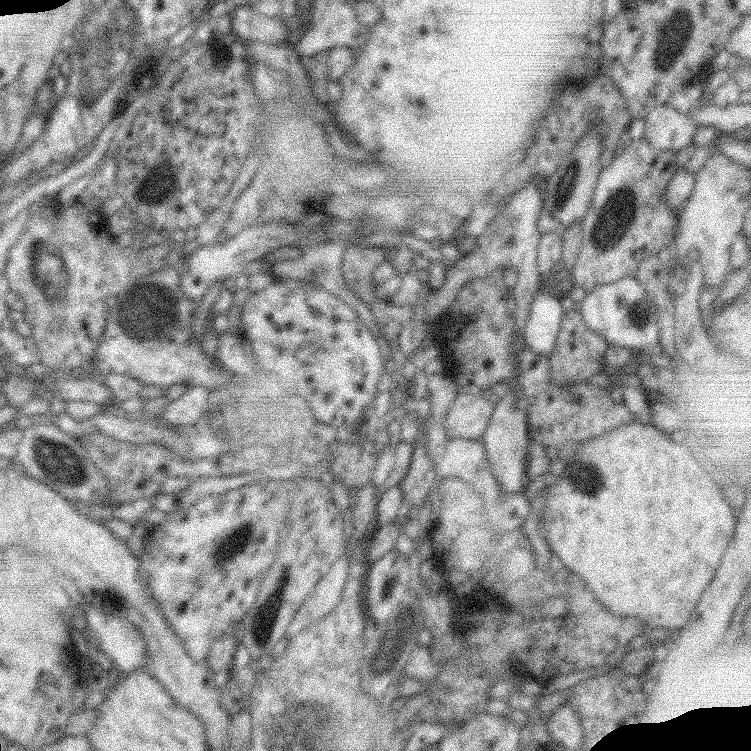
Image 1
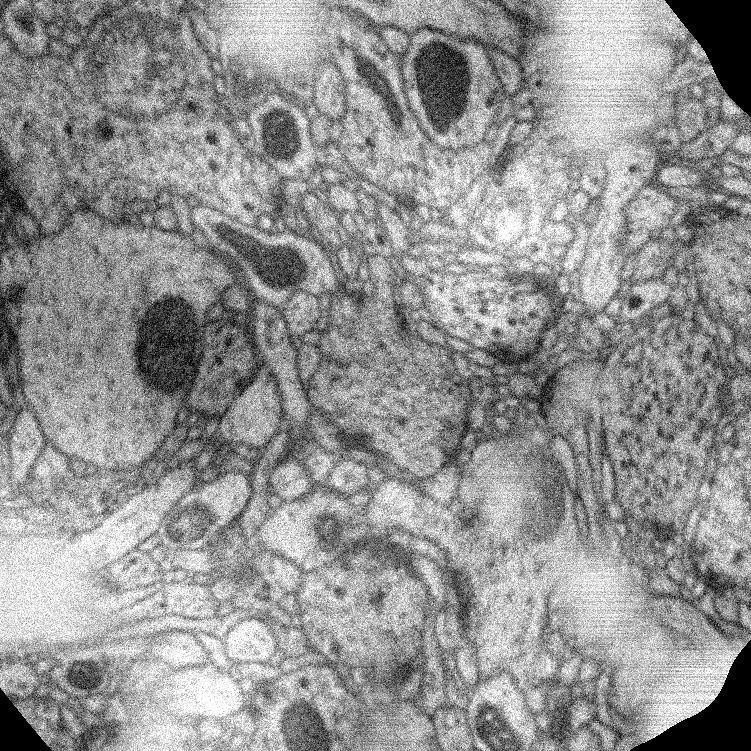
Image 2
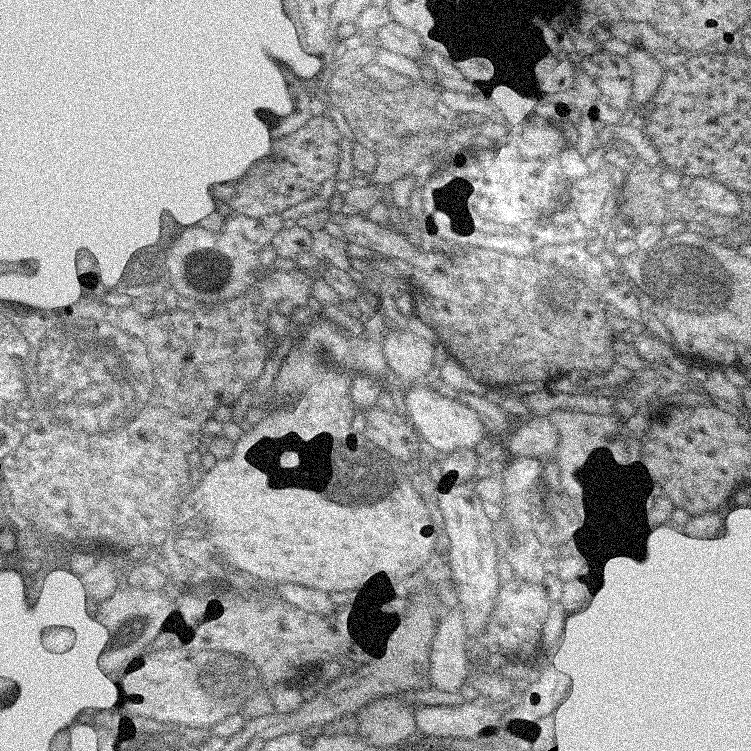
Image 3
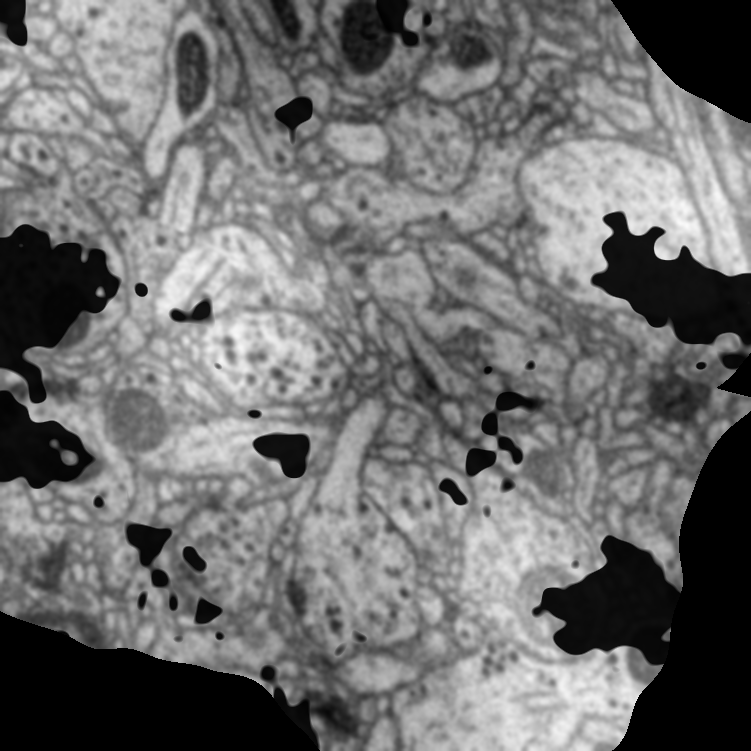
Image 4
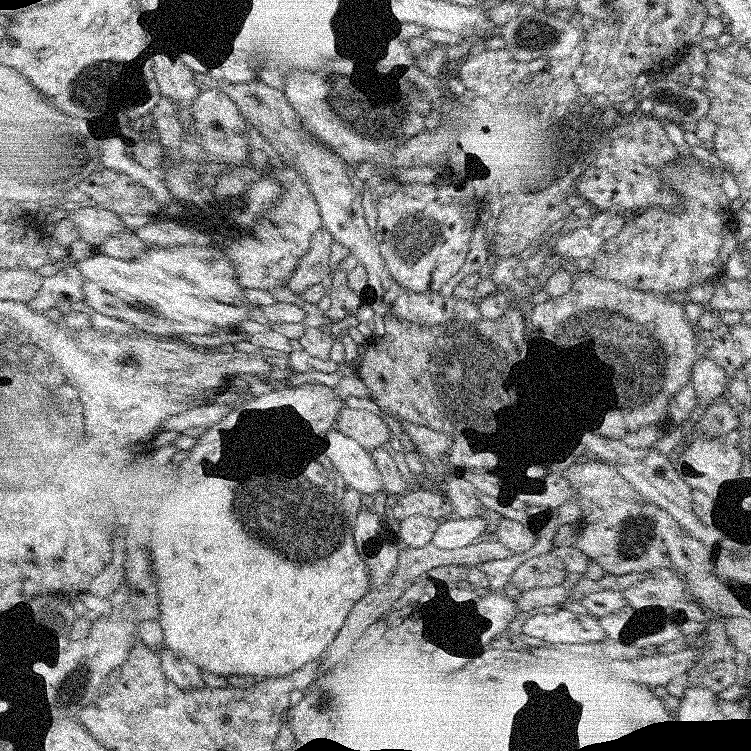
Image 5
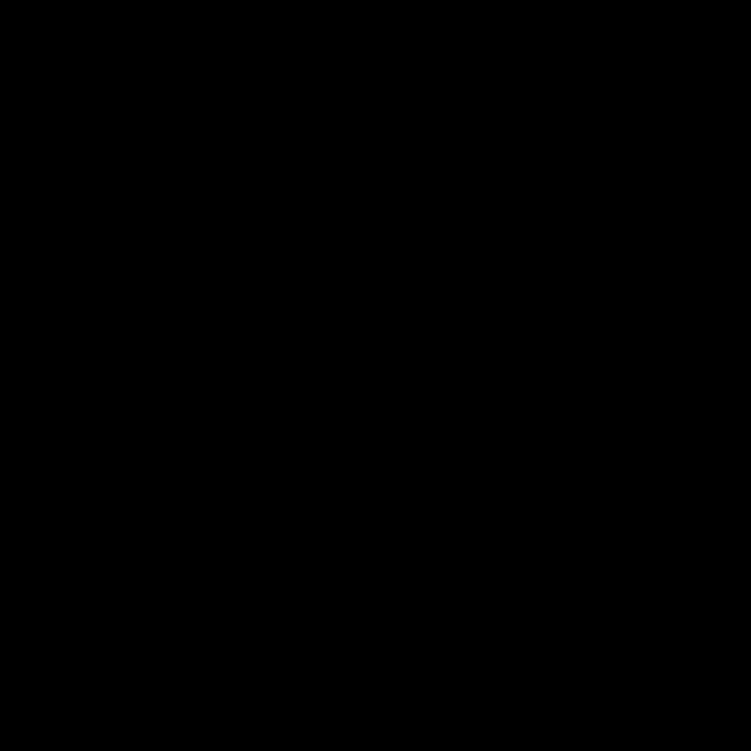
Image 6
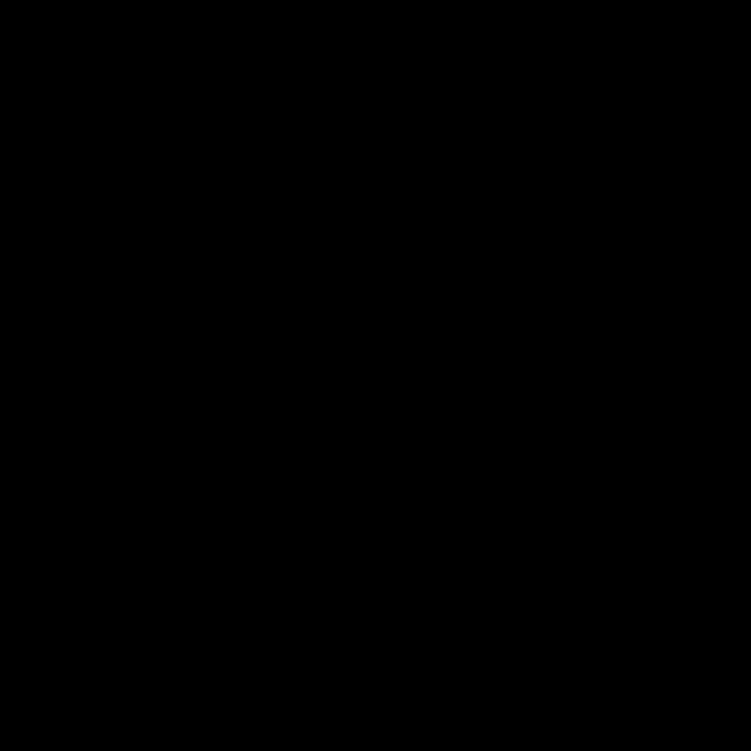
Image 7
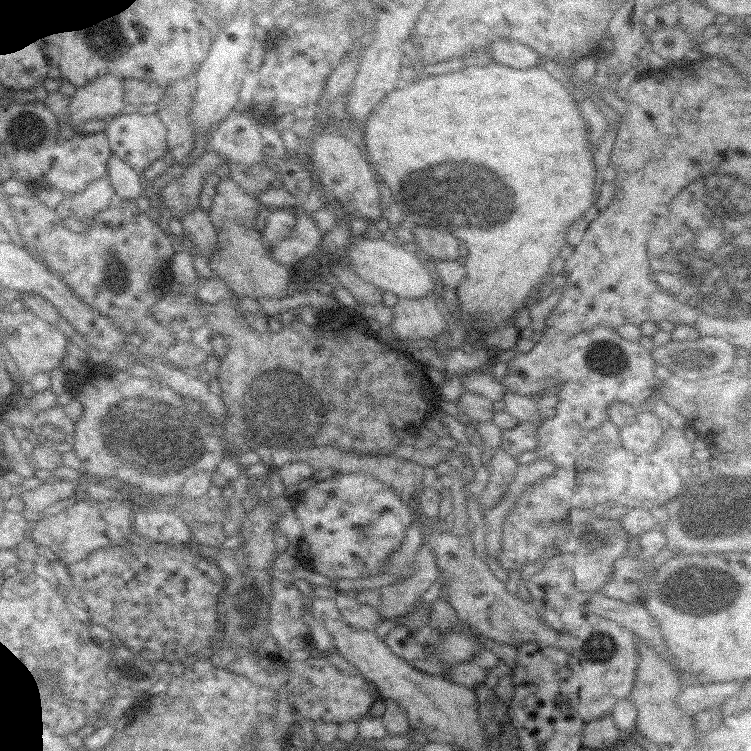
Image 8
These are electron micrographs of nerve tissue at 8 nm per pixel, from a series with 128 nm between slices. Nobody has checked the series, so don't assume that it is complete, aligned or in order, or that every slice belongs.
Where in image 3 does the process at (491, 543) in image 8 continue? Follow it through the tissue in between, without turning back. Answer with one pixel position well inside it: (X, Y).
(321, 203)

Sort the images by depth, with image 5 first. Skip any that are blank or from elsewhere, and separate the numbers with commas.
5, 8, 3, 2, 1, 4

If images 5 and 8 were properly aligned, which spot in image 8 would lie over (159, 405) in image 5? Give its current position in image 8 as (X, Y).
(588, 257)

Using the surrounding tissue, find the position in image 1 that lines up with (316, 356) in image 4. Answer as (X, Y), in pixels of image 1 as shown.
(356, 381)

